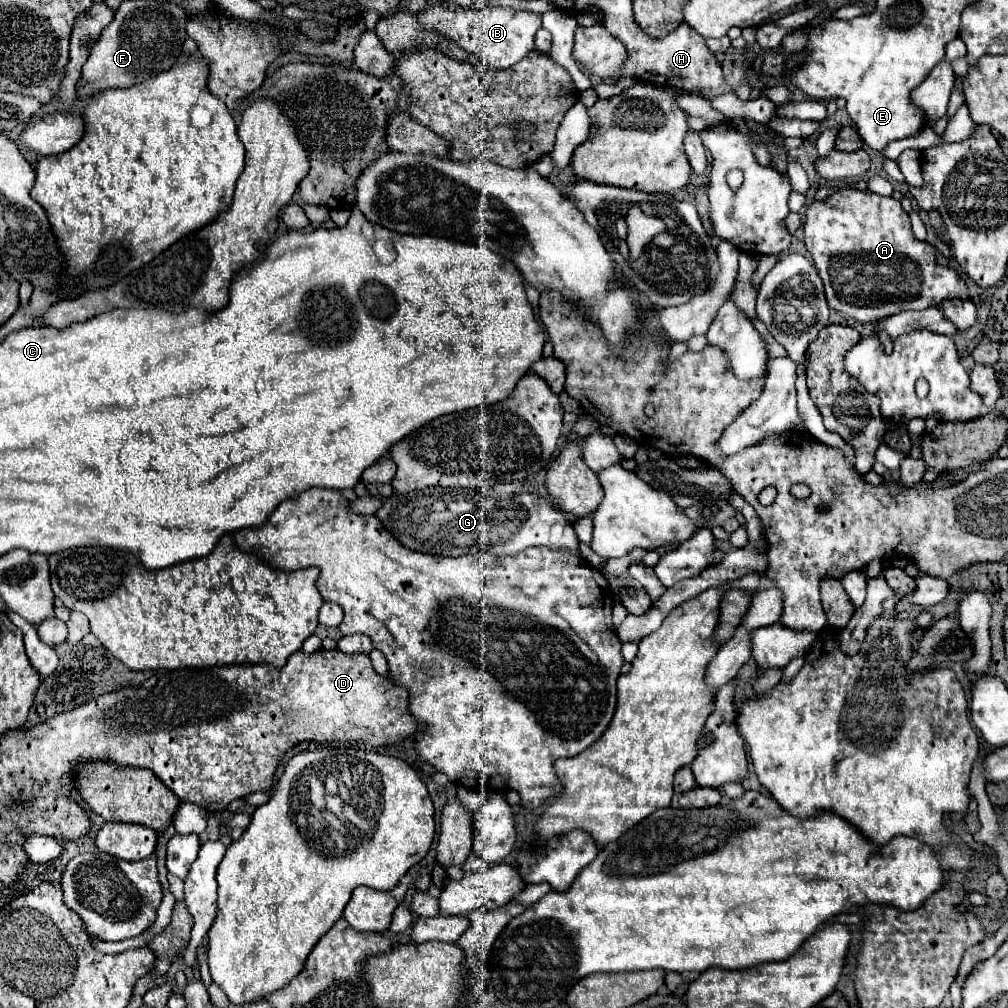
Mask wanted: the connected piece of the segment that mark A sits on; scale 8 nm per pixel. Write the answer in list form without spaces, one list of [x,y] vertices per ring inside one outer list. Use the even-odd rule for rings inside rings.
[[[840,189],[826,201],[814,201],[806,211],[804,243],[812,255],[824,283],[828,307],[844,313],[860,323],[878,323],[906,309],[926,309],[946,299],[970,299],[966,281],[950,267],[936,261],[938,249],[926,241],[918,241],[910,227],[910,217],[894,197],[874,195],[872,191]]]

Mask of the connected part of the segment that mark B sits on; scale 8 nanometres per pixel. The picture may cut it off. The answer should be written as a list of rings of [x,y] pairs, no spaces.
[[[430,1],[428,9],[418,13],[418,19],[426,29],[434,29],[452,41],[456,41],[468,53],[474,53],[492,69],[506,69],[534,51],[534,35],[540,29],[540,13],[516,11],[512,7],[496,7],[490,11],[458,9],[448,11],[440,1]]]

